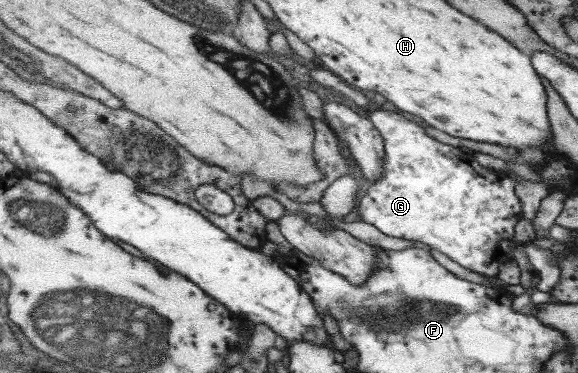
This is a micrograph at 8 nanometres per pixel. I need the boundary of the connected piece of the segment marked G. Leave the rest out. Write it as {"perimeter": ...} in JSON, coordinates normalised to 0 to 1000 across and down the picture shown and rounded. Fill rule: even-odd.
{"perimeter":[[[647,298],[640,308],[640,319],[645,324],[645,332],[651,335],[652,349],[659,351],[659,365],[664,367],[666,416],[670,416],[664,445],[670,458],[666,458],[666,480],[656,480],[649,496],[637,496],[630,507],[630,517],[625,523],[619,544],[621,576],[625,576],[626,592],[640,598],[656,614],[656,619],[676,635],[689,635],[711,649],[728,649],[763,676],[763,681],[777,689],[794,710],[815,727],[822,727],[822,732],[834,735],[836,740],[858,740],[860,732],[863,732],[863,721],[867,721],[867,710],[872,710],[877,700],[888,700],[888,673],[891,673],[891,668],[894,673],[901,670],[912,684],[910,689],[922,716],[924,737],[931,737],[934,745],[931,767],[927,769],[933,780],[941,780],[943,786],[952,783],[969,756],[972,718],[957,702],[957,678],[953,678],[952,668],[936,668],[936,662],[929,662],[929,657],[922,657],[919,649],[898,651],[898,646],[891,641],[891,603],[907,584],[907,547],[901,531],[893,520],[893,504],[894,496],[898,496],[894,493],[894,483],[884,480],[884,472],[870,461],[860,461],[849,450],[836,448],[837,442],[832,442],[818,418],[801,410],[794,394],[765,383],[753,367],[740,362],[740,354],[735,351],[728,335],[708,324],[704,314],[697,314],[697,308],[690,308],[690,303],[680,303],[680,298]]]}

